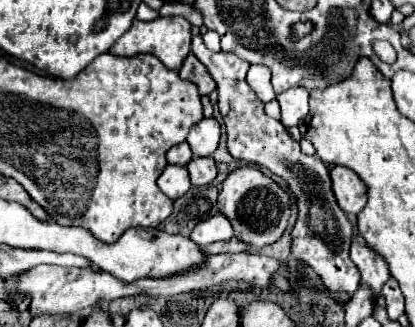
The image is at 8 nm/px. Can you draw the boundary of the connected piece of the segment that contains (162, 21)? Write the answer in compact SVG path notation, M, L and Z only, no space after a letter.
M168 16L168 18L154 18L150 22L142 22L142 20L134 20L132 28L118 38L118 42L110 48L110 52L114 56L136 56L136 54L154 54L160 58L160 62L170 68L170 70L178 70L178 66L182 66L182 58L186 58L186 54L190 54L190 40L192 40L192 24L182 18L182 16Z

